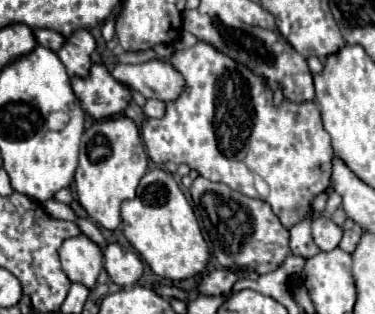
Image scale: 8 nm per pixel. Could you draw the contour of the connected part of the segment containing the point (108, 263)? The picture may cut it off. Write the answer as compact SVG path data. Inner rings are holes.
M108 244L104 250L104 268L120 286L132 286L144 272L144 264L138 254L120 244Z

